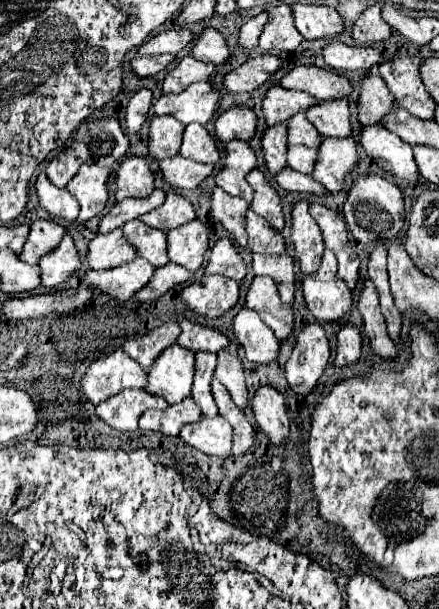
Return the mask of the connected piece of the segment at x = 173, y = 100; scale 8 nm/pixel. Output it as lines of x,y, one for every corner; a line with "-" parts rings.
201,81
201,83
189,85
181,93
161,95
155,101
153,109
155,109
155,115
159,115
159,117
171,115
185,125
189,125
193,121
207,125
207,121
211,119
211,115
217,109
217,101
219,101
219,95
211,87
211,83

